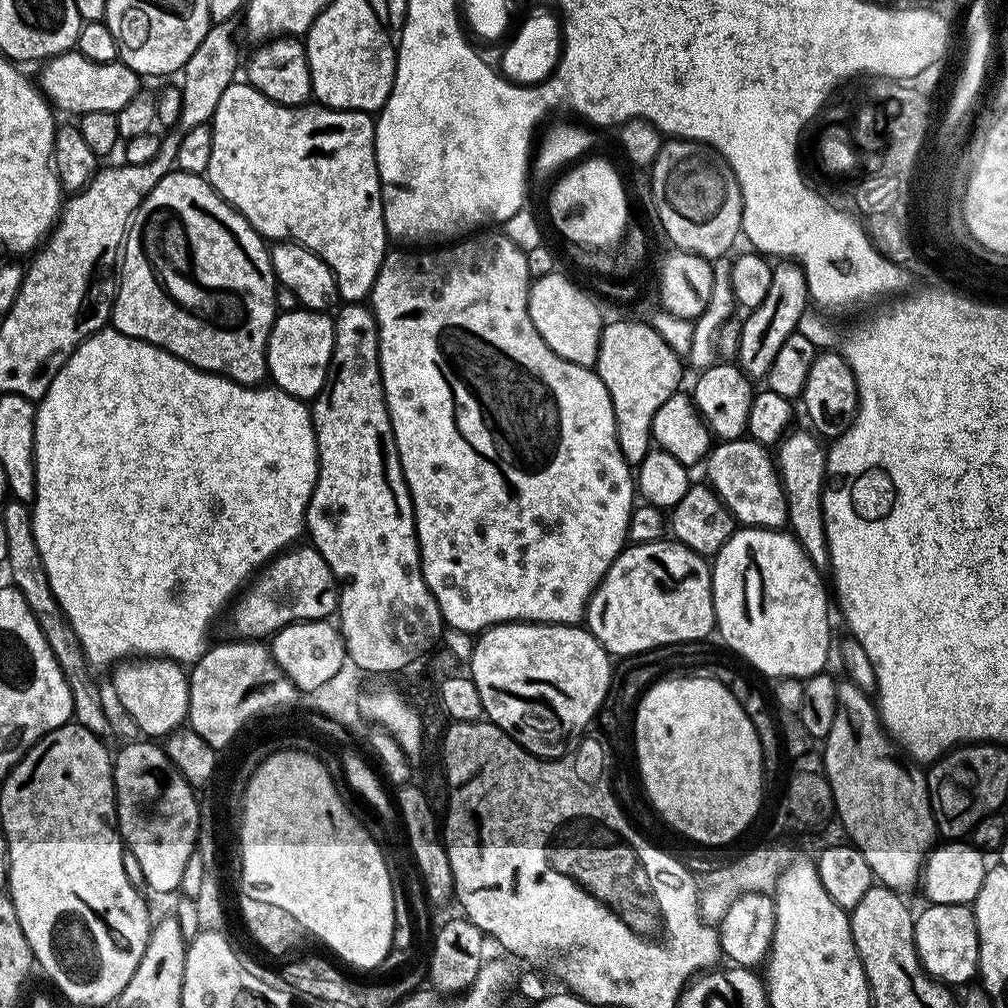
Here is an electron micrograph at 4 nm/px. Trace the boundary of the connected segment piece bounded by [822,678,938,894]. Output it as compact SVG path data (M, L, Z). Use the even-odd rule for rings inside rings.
M847 678L841 679L836 689L838 710L834 714L834 726L830 726L830 734L822 741L824 772L828 775L834 794L835 815L838 820L840 816L841 822L844 823L844 828L848 831L847 839L855 844L858 850L862 850L862 854L866 854L866 862L870 862L873 877L883 887L908 894L911 888L915 889L919 885L920 870L938 836L932 817L932 803L928 797L928 781L923 771L911 768L916 766L901 755L892 737L885 732L873 697L858 690L858 686L854 686Z

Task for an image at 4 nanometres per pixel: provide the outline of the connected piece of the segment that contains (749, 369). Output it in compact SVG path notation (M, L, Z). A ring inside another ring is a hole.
M777 261L773 265L770 289L766 294L766 299L762 306L753 309L747 313L748 318L742 322L741 338L739 339L739 348L736 355L736 362L748 377L752 380L763 379L773 364L774 356L778 354L778 349L790 336L790 334L799 329L801 318L807 313L810 304L808 294L808 283L806 282L803 268L792 261Z

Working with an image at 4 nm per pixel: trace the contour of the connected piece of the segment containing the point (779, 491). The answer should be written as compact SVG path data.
M751 438L738 440L720 440L708 453L702 465L708 487L715 490L721 502L728 507L737 525L749 528L783 529L788 523L788 496L784 493L784 484L780 480L780 469L767 447Z

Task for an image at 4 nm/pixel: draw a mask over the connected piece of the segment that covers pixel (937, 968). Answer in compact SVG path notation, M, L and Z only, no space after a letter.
M928 904L914 916L914 942L920 964L940 983L967 985L975 981L980 966L975 911L966 904Z

